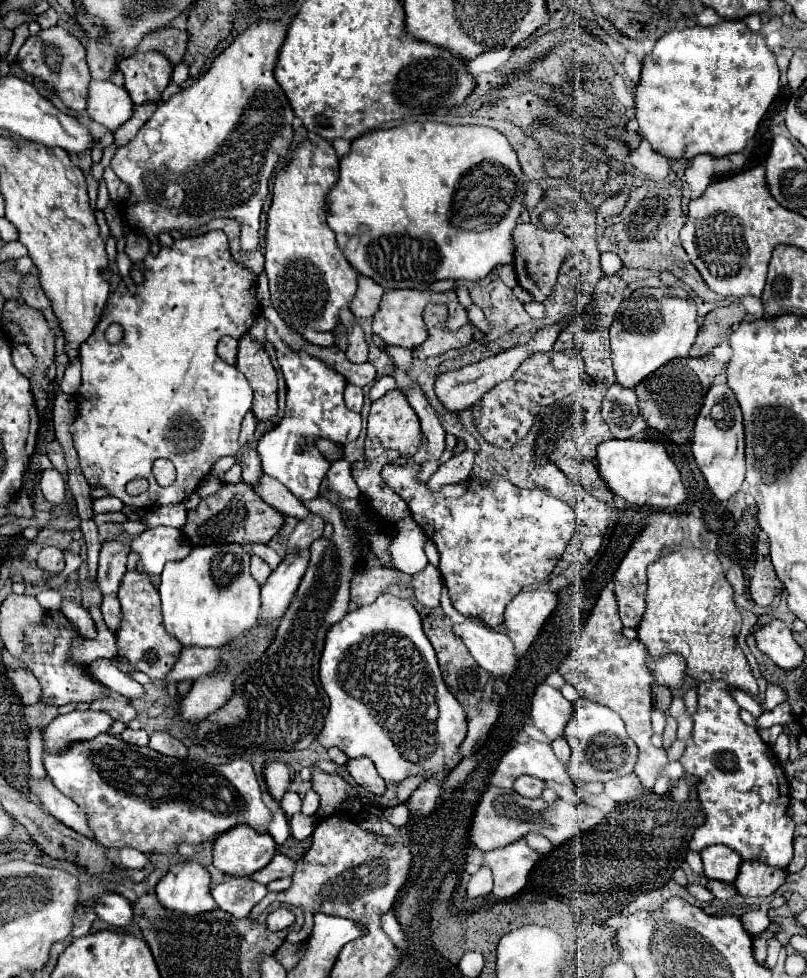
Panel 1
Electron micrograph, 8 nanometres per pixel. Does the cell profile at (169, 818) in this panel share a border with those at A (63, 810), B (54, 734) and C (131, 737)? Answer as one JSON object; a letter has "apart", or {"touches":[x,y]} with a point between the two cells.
{"A":{"touches":[74,803]},"B":{"touches":[75,743]},"C":{"touches":[131,743]}}

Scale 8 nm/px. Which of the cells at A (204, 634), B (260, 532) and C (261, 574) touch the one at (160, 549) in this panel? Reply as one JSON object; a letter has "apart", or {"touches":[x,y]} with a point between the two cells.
{"A":{"touches":[175,560]},"B":{"touches":[186,538]},"C":"apart"}

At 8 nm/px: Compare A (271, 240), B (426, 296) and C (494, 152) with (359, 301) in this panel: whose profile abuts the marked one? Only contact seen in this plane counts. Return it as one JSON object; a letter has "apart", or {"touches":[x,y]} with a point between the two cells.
{"A":{"touches":[355,290]},"B":{"touches":[378,304]},"C":{"touches":[373,280]}}

